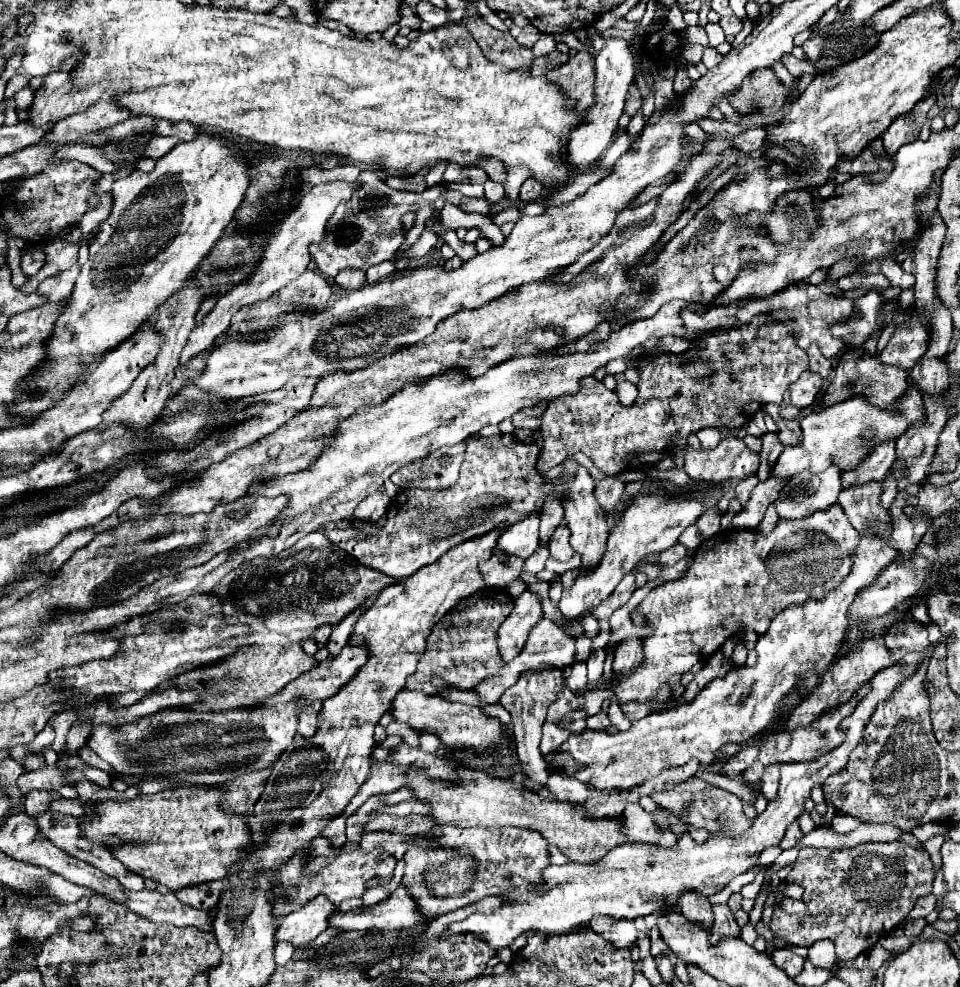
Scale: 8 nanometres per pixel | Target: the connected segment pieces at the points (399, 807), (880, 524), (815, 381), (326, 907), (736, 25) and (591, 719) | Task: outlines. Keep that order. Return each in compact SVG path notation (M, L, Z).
M407 800L393 806L384 806L377 811L377 814L390 814L399 817L406 817L410 814L429 814L429 804L423 804L419 800Z
M867 482L861 488L849 488L839 494L839 504L859 534L867 530L867 522L871 522L875 534L887 534L887 510L879 506L879 496L881 488L877 482Z
M803 372L795 384L789 386L789 392L791 392L791 404L797 406L797 408L807 408L815 402L815 396L817 392L821 390L821 382L823 378L819 374L813 374L813 372Z
M317 896L303 904L299 910L283 916L275 932L275 940L293 942L293 948L303 948L311 944L317 934L327 930L327 918L335 912L333 904L325 896Z
M729 16L729 18L721 18L721 28L723 28L723 32L725 34L731 34L731 36L737 36L739 32L741 32L741 18L737 18L737 16Z
M604 711L599 712L598 714L589 716L586 719L587 728L591 730L603 730L606 726L611 725L611 720L609 716Z

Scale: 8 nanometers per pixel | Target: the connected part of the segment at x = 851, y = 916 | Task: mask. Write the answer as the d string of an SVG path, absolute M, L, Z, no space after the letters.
M863 842L855 848L845 850L829 850L829 848L801 848L799 856L793 864L785 882L795 882L805 888L803 902L807 906L807 914L787 916L777 908L783 894L777 894L775 912L771 920L771 932L777 940L785 940L797 946L809 948L815 940L829 938L835 944L835 952L839 960L855 960L861 952L869 950L883 936L891 934L895 928L903 924L903 920L913 910L915 902L927 894L931 894L931 884L935 878L933 862L925 848L913 848L905 842Z

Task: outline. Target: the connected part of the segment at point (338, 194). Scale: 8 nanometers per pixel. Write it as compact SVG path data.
M336 181L332 183L315 185L312 189L301 198L299 206L283 220L279 232L271 238L271 242L267 244L261 264L257 266L257 270L247 276L245 280L241 280L239 284L235 284L233 288L229 288L215 304L215 308L203 318L203 322L191 332L183 352L181 352L181 362L187 362L189 358L205 352L211 348L211 344L215 342L217 336L221 336L227 328L231 318L247 304L259 302L259 300L267 300L275 294L275 290L283 288L287 282L299 278L311 262L311 252L309 246L315 242L323 240L323 234L327 234L325 226L327 220L331 218L331 214L335 212L336 207L342 200L347 200L352 196L355 189L359 187L357 183L348 183L345 181Z

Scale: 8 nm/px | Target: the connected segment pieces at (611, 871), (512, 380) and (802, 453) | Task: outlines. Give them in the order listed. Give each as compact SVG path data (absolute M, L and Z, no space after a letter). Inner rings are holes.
M931 644L923 652L907 656L905 662L879 670L879 674L875 674L867 682L869 686L867 696L857 704L855 712L849 718L845 718L839 726L845 736L841 746L823 754L823 758L819 760L781 764L781 784L777 796L769 800L765 812L757 814L751 820L749 830L745 830L743 834L731 836L725 830L717 830L711 832L703 844L697 844L695 840L691 840L691 834L685 832L681 834L679 842L673 848L655 848L653 854L643 854L641 842L619 844L597 864L569 862L565 866L549 866L543 872L543 886L537 890L533 888L531 882L523 878L513 878L515 888L503 896L505 904L499 910L495 910L493 914L471 914L463 922L451 924L441 938L461 932L473 932L481 936L485 942L489 942L493 948L503 948L509 946L519 934L529 930L543 934L563 934L569 932L571 928L587 924L597 914L607 914L615 918L637 918L661 912L663 902L675 904L679 892L685 890L693 890L699 896L707 898L721 892L735 876L753 868L753 864L759 860L759 854L767 846L779 846L787 826L805 812L805 802L811 796L811 788L823 786L827 776L839 774L839 770L847 768L849 754L859 746L859 740L863 738L863 730L871 714L875 712L875 706L883 702L883 698L889 698L889 694L895 692L895 686L899 686L899 682L911 678L911 674L919 670L921 658L925 658L933 650L935 644Z
M669 302L653 317L629 322L617 332L611 332L607 340L593 342L587 352L555 352L547 360L543 358L543 352L511 358L475 380L461 376L459 368L447 368L425 384L407 384L385 404L365 408L347 418L339 426L337 440L309 468L273 482L253 484L249 492L269 498L277 494L289 496L287 508L277 516L277 520L285 522L283 528L293 524L293 516L305 514L311 506L321 506L317 512L319 526L337 522L339 518L353 518L357 504L369 494L377 492L383 482L405 464L417 458L427 458L441 446L463 442L469 434L479 432L481 426L499 424L521 408L579 392L579 380L583 376L593 374L609 358L626 357L637 344L643 344L651 337L685 336L683 322L679 318L679 310L685 308L703 313L707 306L696 302Z
M909 380L901 400L897 400L893 406L879 410L877 406L871 406L867 396L855 396L841 404L835 404L831 408L811 412L801 420L801 440L795 446L785 446L783 454L771 468L771 476L779 478L793 478L803 470L809 470L813 474L819 474L827 470L829 466L839 466L839 470L853 470L857 468L879 444L885 444L889 440L897 440L903 430L907 430L909 424L915 420L925 420L925 396L923 392ZM875 428L875 436L865 440L863 430Z

